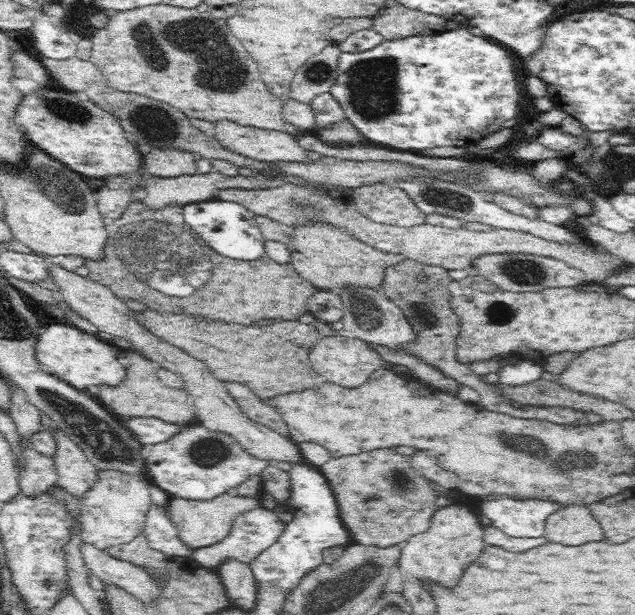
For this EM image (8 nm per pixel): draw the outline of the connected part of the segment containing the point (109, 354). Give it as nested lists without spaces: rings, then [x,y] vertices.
[[[55,322],[44,327],[39,342],[35,344],[35,359],[44,373],[55,376],[80,391],[97,384],[117,384],[124,374],[124,368],[115,353],[109,349],[109,343],[102,342],[100,338],[71,324]]]

